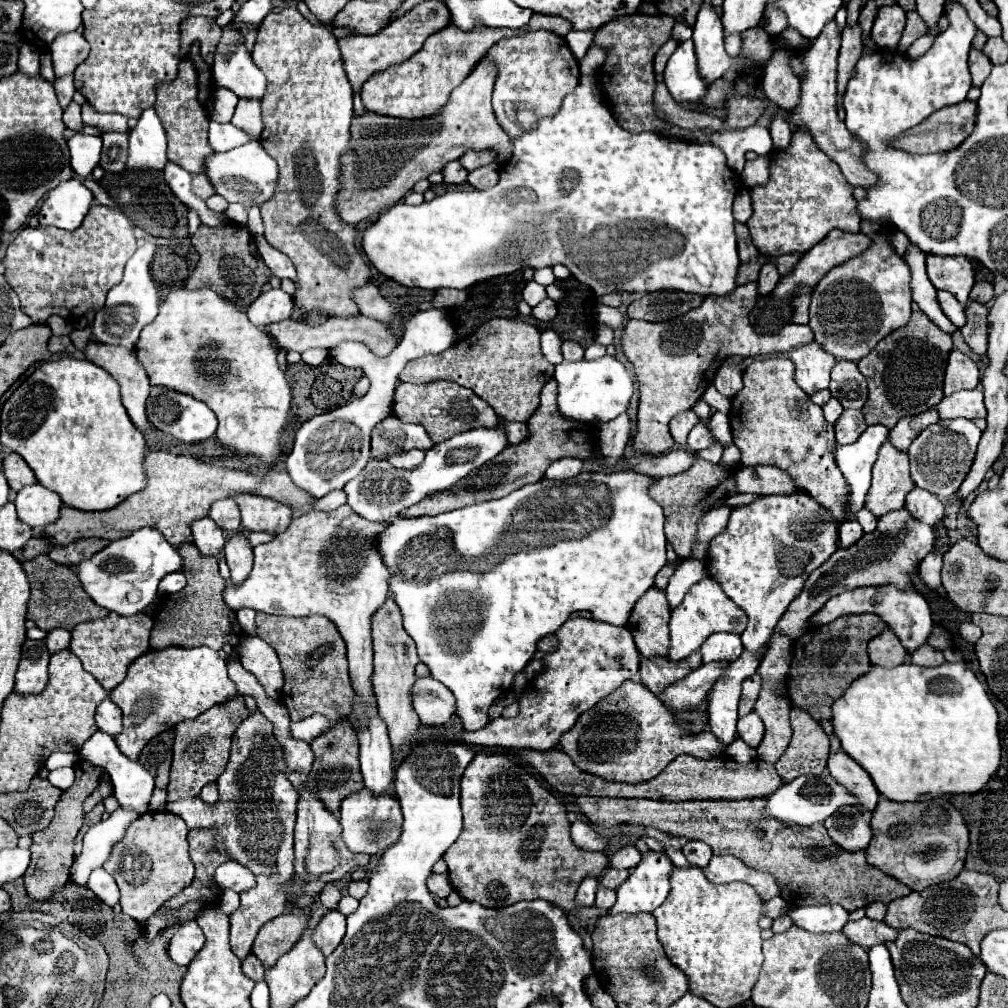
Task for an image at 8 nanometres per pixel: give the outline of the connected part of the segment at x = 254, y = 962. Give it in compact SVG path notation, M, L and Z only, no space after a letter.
M250 955L250 957L246 957L246 959L242 961L242 971L244 971L254 983L264 981L264 977L266 977L264 967L260 965L260 961L258 961L254 955Z

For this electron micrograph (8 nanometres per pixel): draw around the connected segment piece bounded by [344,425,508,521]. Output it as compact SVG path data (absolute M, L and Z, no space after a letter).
M504 427L496 429L472 429L450 437L426 451L424 461L416 469L396 469L386 459L372 459L362 469L358 477L346 483L344 493L348 495L348 505L368 521L388 521L390 517L400 515L410 505L420 503L424 497L442 493L466 477L470 471L482 467L482 463L496 457L508 445L504 437Z

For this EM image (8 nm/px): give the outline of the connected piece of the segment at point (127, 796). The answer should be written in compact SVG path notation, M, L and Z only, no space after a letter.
M96 731L88 741L82 745L82 757L86 761L90 761L92 765L98 765L102 767L110 779L112 779L112 785L114 785L114 797L118 799L120 807L124 809L134 809L138 813L144 813L146 811L146 805L152 797L152 791L154 791L154 777L138 763L138 761L128 761L120 749L116 747L116 741L112 735L106 735L102 731Z

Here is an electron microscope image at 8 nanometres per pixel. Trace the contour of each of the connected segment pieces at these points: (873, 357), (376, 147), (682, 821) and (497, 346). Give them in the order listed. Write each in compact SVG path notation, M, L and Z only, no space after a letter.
M914 311L910 321L892 331L872 353L858 361L860 373L868 379L868 401L862 407L868 425L884 425L892 429L902 417L918 415L940 403L944 397L942 381L948 355L952 351L952 335L934 325L926 313Z
M482 61L450 93L444 111L438 115L410 121L374 113L354 117L350 149L342 157L344 179L338 195L342 221L356 225L362 219L390 209L404 199L408 191L412 191L414 183L426 179L434 171L442 171L446 163L458 159L470 149L492 149L498 153L498 163L504 165L512 153L512 143L492 111L490 99L494 79L496 67L488 61Z
M576 797L576 805L580 811L594 823L594 825L618 825L618 823L634 823L634 825L652 825L664 833L680 833L686 839L698 839L712 847L714 855L734 855L742 859L746 865L772 873L782 885L782 897L798 907L798 905L824 905L824 903L838 903L846 911L854 911L858 907L866 907L874 901L890 903L896 897L908 895L908 889L902 881L896 881L888 873L872 867L866 861L866 851L846 851L836 845L822 823L810 827L798 825L780 825L778 821L748 821L746 813L760 813L760 805L764 799L742 799L742 801L682 801L682 803L668 803L668 801L654 801L654 799L614 799L614 797Z
M496 317L486 321L478 331L456 343L452 349L446 349L440 355L414 359L400 373L400 381L454 381L476 391L476 395L482 397L498 417L510 421L528 421L530 415L538 409L540 389L546 385L544 371L546 375L552 375L554 365L544 363L544 355L540 351L540 331L534 325L514 317Z

